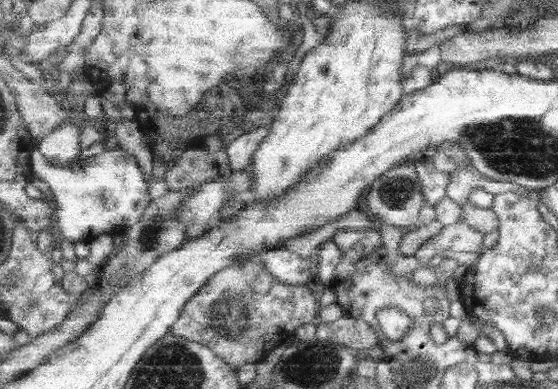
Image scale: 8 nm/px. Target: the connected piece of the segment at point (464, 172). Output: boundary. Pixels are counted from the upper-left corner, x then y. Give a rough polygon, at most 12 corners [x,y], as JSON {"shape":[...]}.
{"shape":[[472,163],[449,173],[447,196],[462,207],[482,189],[494,195],[519,190],[512,182],[494,181]]}

